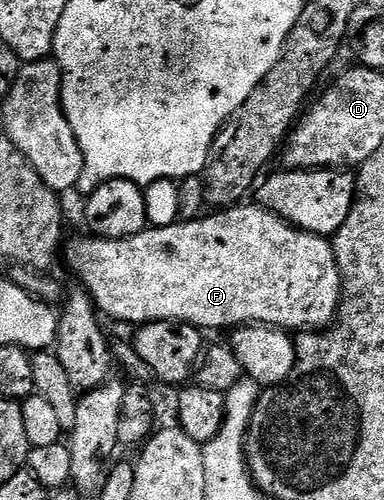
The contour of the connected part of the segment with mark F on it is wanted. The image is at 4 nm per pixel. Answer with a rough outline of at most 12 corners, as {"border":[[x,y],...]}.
{"border":[[248,202],[67,241],[105,317],[323,330],[331,243]]}

